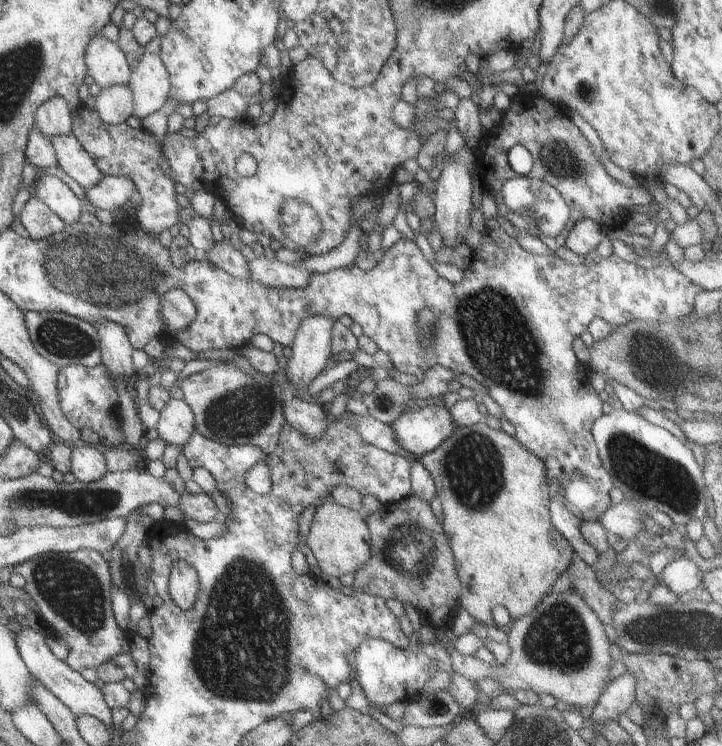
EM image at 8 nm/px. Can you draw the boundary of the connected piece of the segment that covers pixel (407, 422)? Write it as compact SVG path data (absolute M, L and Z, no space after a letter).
M424 404L417 410L400 414L388 424L401 448L412 456L429 452L447 440L457 428L444 405Z

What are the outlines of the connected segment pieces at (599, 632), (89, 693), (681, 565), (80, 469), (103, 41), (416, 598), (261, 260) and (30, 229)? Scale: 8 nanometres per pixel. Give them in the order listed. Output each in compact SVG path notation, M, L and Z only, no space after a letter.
M568 587L561 593L548 591L529 614L520 616L511 623L506 634L510 652L503 665L479 662L477 658L473 658L473 655L463 656L461 652L457 652L453 648L453 642L441 643L449 655L451 672L461 674L461 676L476 683L485 678L493 679L512 692L521 689L553 696L559 702L567 704L571 709L591 706L598 699L598 695L606 685L605 680L607 680L607 674L611 668L609 666L612 663L611 656L609 656L611 643L607 639L608 635L605 635L603 624L595 616L595 612L585 606L581 596L577 592L573 592L573 588Z
M21 627L15 635L15 642L19 658L37 679L63 706L66 706L75 716L80 712L82 715L97 718L107 730L111 728L111 709L105 704L101 689L94 683L85 681L79 672L71 670L49 651L45 644L42 632L31 627Z
M678 557L667 563L660 570L663 587L673 592L677 597L685 592L693 591L698 586L704 572L694 563L695 560Z
M76 443L71 447L69 472L75 481L87 483L101 478L106 473L103 449L88 443Z
M101 34L89 40L83 52L86 74L93 78L99 88L113 84L127 84L131 70L127 66L125 55L119 50L114 40Z
M409 493L404 499L382 504L377 512L363 517L369 534L370 555L369 560L355 572L352 590L411 605L423 617L424 628L429 628L432 632L438 629L450 629L458 606L460 582L445 532L441 528L441 522L437 522L437 518L433 516L428 502Z
M260 252L247 261L249 280L275 288L303 288L313 272L299 265L289 265L277 259L263 257Z
M31 197L19 210L18 221L30 239L46 239L64 227L59 216L55 216L37 197Z

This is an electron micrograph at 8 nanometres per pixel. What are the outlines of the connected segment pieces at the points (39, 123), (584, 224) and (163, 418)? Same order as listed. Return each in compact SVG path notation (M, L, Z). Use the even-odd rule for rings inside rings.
M51 96L37 106L34 111L35 130L39 134L45 134L45 138L65 136L71 134L70 112L65 104L63 96Z
M583 219L576 222L567 233L563 249L586 256L597 245L605 242L606 235L601 230L601 226L597 222L593 222L593 220Z
M171 398L159 411L159 418L154 428L166 445L175 445L180 452L196 431L194 416L189 406L182 400Z

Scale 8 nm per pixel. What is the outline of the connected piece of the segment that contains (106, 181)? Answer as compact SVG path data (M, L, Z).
M102 176L95 186L85 188L81 206L114 211L127 202L133 195L133 190L133 182L129 180L129 176Z

